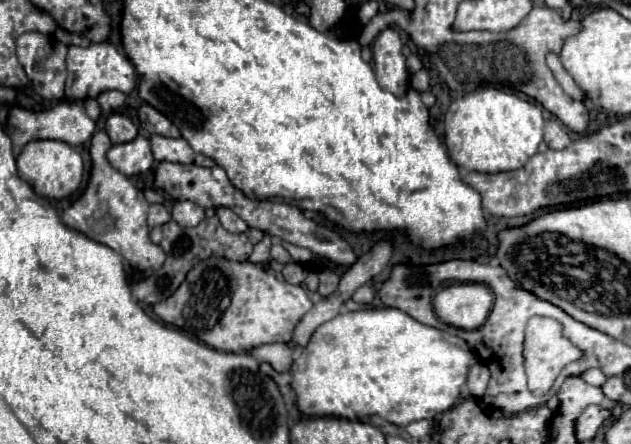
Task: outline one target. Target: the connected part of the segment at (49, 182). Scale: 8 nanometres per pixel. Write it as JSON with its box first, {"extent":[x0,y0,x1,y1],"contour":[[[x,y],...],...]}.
{"extent":[16,140,84,200],"contour":[[[36,140],[36,142],[30,142],[30,144],[24,146],[24,150],[18,156],[16,164],[18,164],[20,178],[26,180],[34,188],[34,192],[44,196],[44,198],[54,198],[54,200],[68,198],[82,184],[82,174],[84,174],[82,158],[66,142],[58,142],[58,140]]]}

